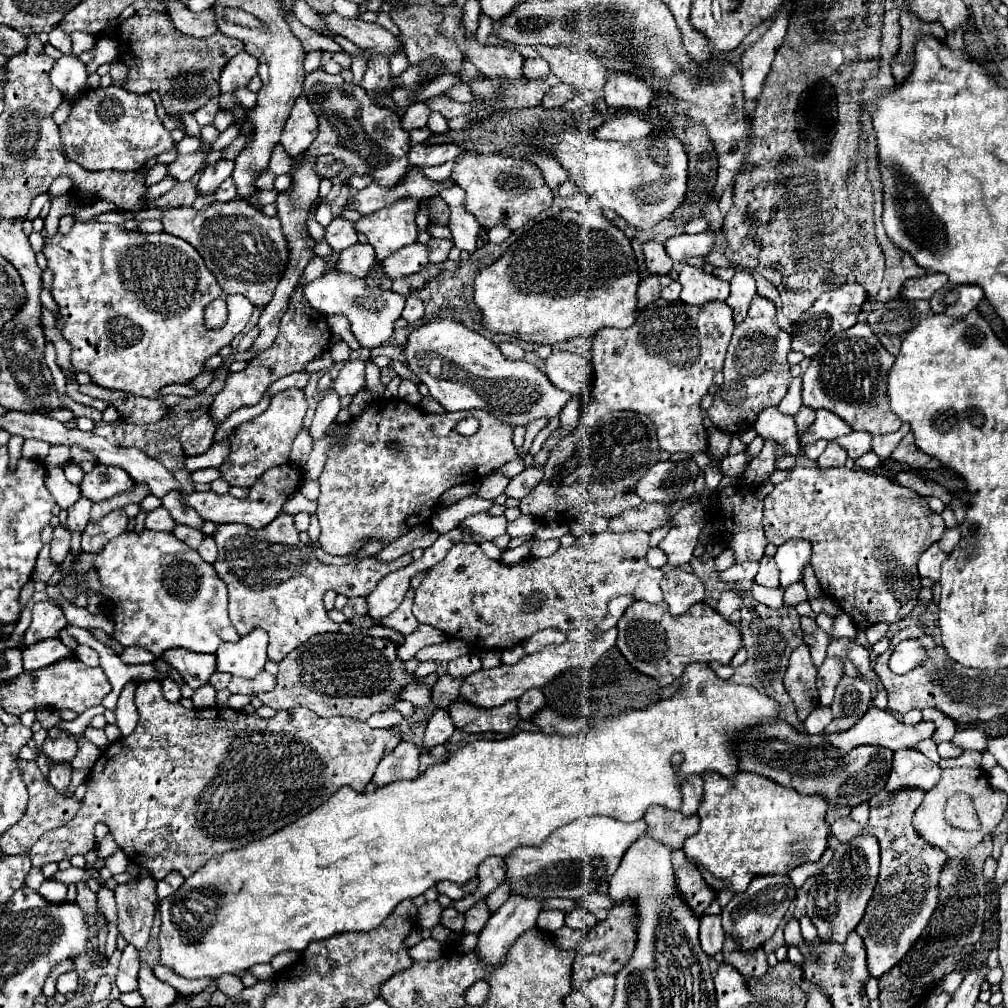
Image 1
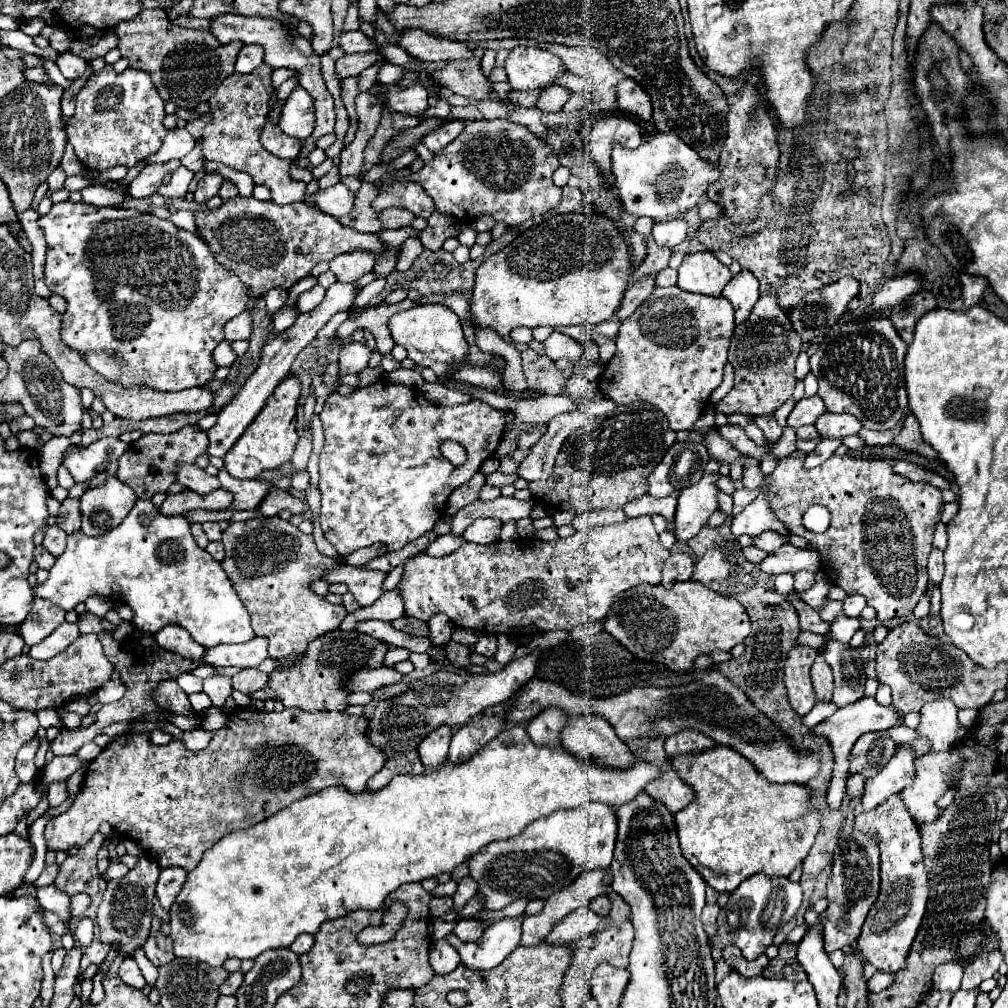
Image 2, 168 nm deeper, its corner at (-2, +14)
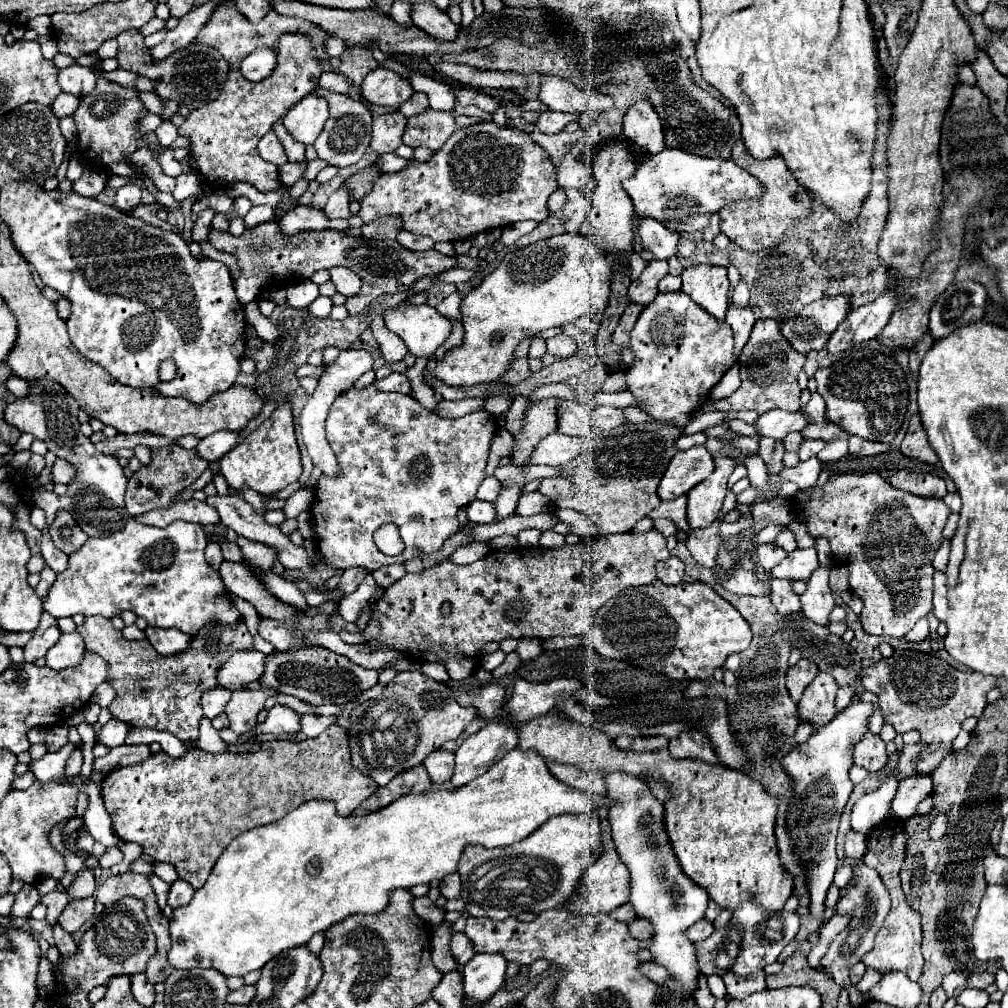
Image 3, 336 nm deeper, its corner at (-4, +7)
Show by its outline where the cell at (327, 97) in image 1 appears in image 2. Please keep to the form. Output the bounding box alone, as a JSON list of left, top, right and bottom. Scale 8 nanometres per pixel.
[372,183,434,219]

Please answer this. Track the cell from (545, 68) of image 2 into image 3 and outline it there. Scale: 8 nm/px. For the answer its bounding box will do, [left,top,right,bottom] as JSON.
[538,74,614,112]

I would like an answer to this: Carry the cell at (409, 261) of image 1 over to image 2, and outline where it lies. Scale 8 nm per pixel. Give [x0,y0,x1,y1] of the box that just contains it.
[206,273,376,457]

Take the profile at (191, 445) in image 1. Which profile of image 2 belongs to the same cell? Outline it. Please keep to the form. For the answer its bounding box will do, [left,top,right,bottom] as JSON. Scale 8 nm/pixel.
[118,425,208,499]

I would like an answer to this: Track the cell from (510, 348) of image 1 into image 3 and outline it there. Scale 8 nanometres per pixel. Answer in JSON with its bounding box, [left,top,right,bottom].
[526,336,546,358]

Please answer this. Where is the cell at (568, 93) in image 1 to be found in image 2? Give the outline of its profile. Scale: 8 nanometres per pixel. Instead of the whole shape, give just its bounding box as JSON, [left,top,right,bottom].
[538,85,570,113]

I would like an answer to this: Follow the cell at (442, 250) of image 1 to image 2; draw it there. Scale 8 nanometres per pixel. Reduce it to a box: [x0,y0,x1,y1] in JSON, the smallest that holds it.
[418,213,464,251]

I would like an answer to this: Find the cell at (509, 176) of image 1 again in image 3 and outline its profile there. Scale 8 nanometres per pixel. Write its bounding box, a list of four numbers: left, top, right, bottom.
[360,122,558,242]

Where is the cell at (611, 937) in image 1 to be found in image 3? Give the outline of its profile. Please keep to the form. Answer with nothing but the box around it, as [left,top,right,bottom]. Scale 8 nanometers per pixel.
[638,962,668,984]

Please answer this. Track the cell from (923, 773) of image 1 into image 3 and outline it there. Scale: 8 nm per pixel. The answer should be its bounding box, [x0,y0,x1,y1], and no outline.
[852,776,898,834]

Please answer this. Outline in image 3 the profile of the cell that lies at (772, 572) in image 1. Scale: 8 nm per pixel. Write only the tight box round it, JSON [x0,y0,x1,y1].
[770,550,818,580]

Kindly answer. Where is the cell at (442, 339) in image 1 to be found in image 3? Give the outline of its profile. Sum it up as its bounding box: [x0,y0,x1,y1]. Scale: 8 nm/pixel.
[384,304,452,358]

